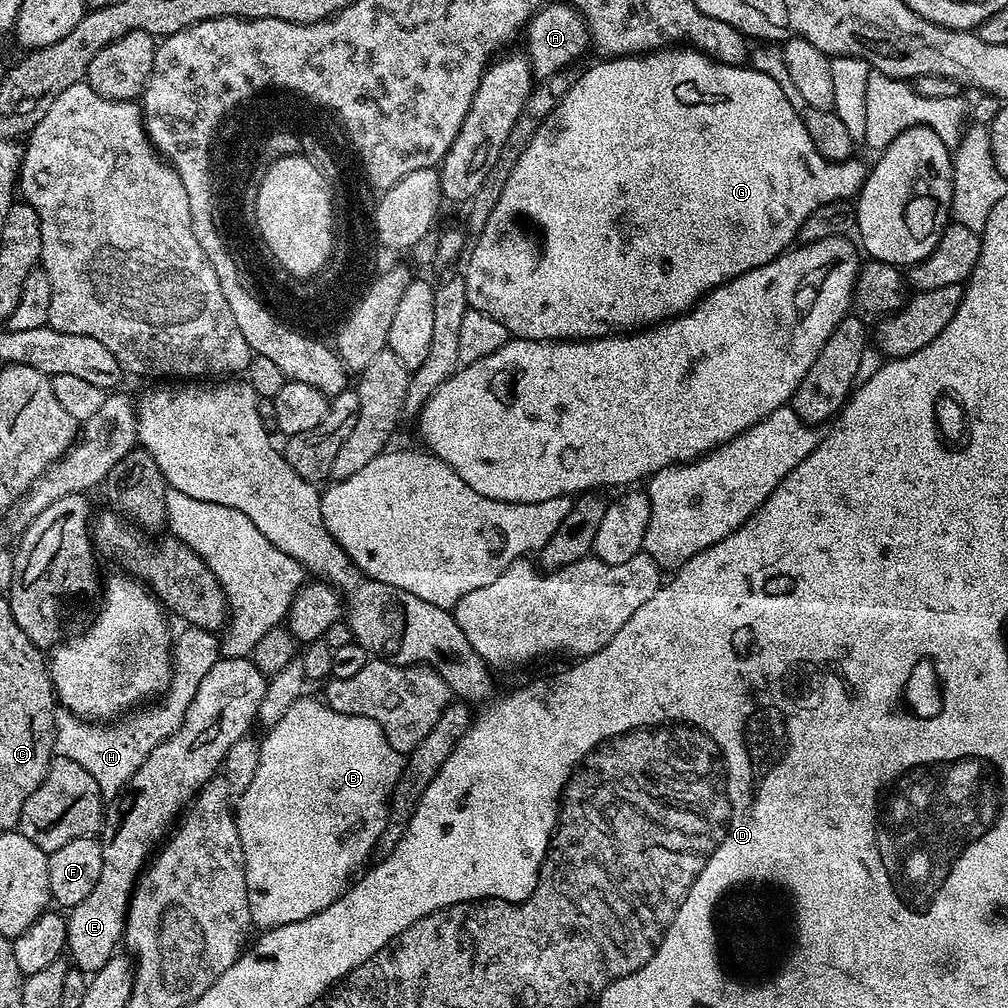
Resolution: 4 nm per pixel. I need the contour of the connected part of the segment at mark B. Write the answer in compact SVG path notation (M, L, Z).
M301 698L290 706L280 721L267 729L268 737L260 744L260 761L254 769L254 782L239 797L240 808L235 809L236 825L242 838L244 865L246 866L246 890L252 911L252 923L260 930L277 928L283 924L298 924L302 918L310 918L326 906L330 906L350 886L344 881L352 872L355 864L360 864L372 850L379 845L380 835L388 824L390 811L390 793L396 786L402 771L402 756L388 741L388 736L380 729L377 720L368 720L364 716L348 716L345 712L336 712L319 699Z

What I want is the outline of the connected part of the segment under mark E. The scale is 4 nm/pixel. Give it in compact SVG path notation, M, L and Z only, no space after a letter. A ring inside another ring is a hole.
M224 656L210 668L186 710L180 729L164 740L162 750L149 754L119 793L117 804L107 809L99 837L102 874L98 874L94 890L66 916L66 952L81 973L102 970L106 962L117 955L119 948L116 947L121 947L124 938L124 922L128 919L132 893L154 852L152 843L165 839L168 824L177 823L189 801L219 771L230 746L249 735L248 727L257 719L269 683L259 666L250 661L242 656Z

